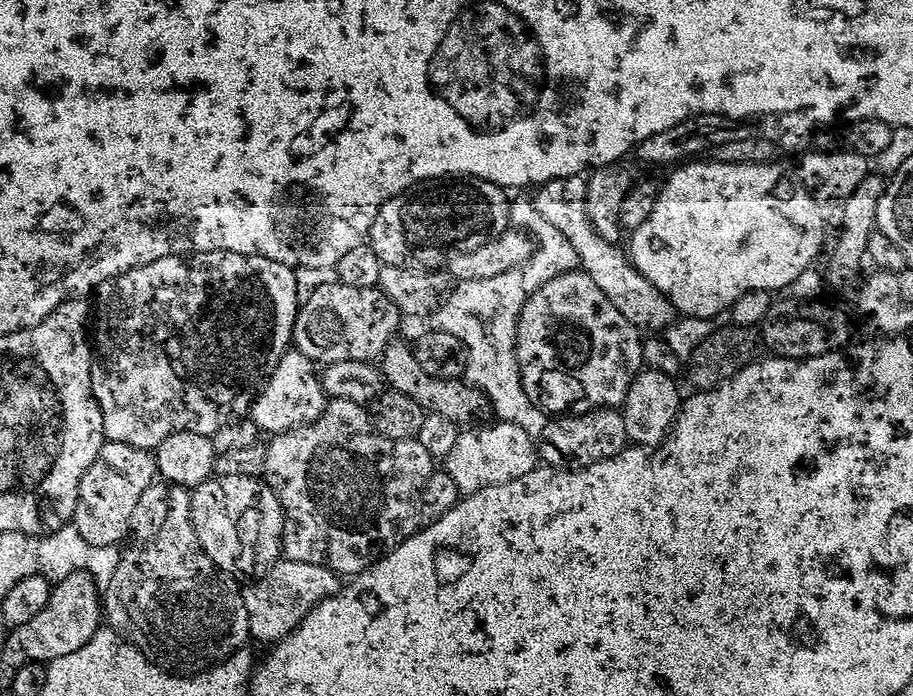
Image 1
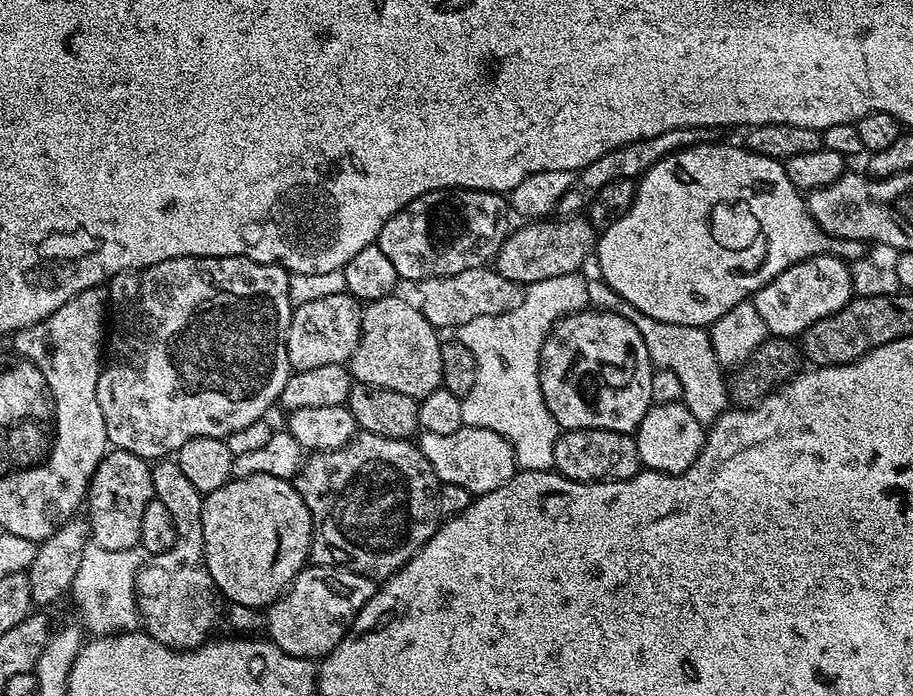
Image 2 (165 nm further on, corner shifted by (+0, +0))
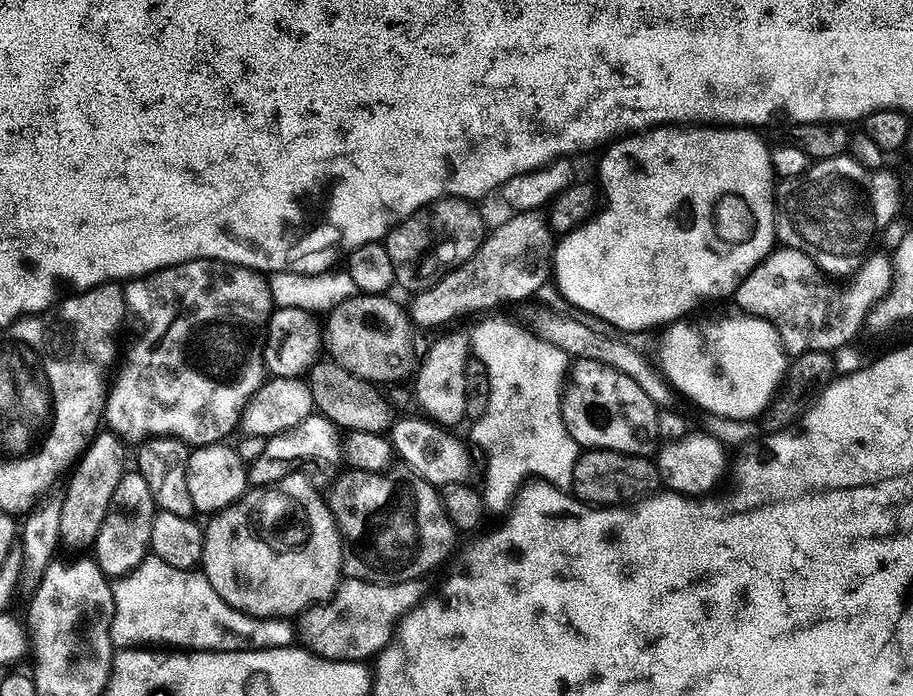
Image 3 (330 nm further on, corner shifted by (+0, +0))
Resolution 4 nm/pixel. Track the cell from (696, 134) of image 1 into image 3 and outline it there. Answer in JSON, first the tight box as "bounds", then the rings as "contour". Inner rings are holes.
{"bounds":[410,211,554,329],"contour":[[[543,211],[517,212],[509,215],[509,220],[504,220],[496,229],[489,231],[484,240],[478,246],[478,250],[466,262],[457,264],[451,268],[444,277],[436,280],[428,288],[415,293],[411,297],[410,319],[417,329],[440,328],[467,312],[480,312],[496,310],[499,304],[506,304],[510,300],[524,300],[535,297],[536,291],[543,283],[550,280],[554,269],[551,265],[554,255],[554,233],[548,224],[548,217]]]}

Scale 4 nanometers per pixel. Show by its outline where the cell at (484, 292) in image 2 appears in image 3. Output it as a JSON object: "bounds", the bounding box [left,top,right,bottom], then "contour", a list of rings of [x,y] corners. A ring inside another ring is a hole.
{"bounds":[526,306,673,406],"contour":[[[547,306],[535,307],[529,310],[528,320],[526,319],[527,327],[531,328],[533,336],[558,346],[558,350],[567,352],[569,357],[576,360],[594,360],[616,370],[622,370],[624,374],[634,378],[634,382],[638,382],[638,386],[646,390],[646,398],[650,398],[658,406],[668,406],[673,403],[673,385],[657,369],[657,373],[652,369],[648,362],[649,357],[645,353],[628,346],[624,338],[598,334],[597,331],[590,330],[584,323],[579,322],[575,315],[567,316],[567,311],[556,311],[555,308]]]}

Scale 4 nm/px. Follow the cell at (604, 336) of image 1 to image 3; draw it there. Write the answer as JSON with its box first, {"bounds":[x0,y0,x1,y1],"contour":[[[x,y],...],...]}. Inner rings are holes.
{"bounds":[560,360,658,457],"contour":[[[576,360],[570,368],[570,383],[560,397],[560,413],[570,438],[581,449],[605,448],[635,456],[651,457],[657,451],[658,405],[646,398],[646,390],[622,372],[602,362]]]}

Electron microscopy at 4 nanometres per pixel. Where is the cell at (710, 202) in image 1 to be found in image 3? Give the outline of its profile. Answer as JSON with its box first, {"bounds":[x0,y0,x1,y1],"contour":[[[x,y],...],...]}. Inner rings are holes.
{"bounds":[552,126,778,334],"contour":[[[661,126],[659,128],[650,128],[639,134],[629,134],[623,138],[617,138],[603,149],[604,157],[600,160],[600,180],[598,179],[599,187],[602,189],[603,195],[606,197],[606,203],[601,207],[600,211],[592,217],[591,220],[583,223],[580,227],[575,228],[573,232],[561,235],[558,243],[554,248],[554,255],[552,257],[552,267],[554,269],[554,281],[558,285],[565,301],[569,305],[574,304],[579,313],[588,313],[597,315],[598,318],[604,319],[615,329],[617,333],[627,334],[632,332],[647,332],[649,330],[656,330],[656,327],[667,326],[675,321],[683,320],[695,310],[699,304],[704,304],[707,300],[724,300],[733,295],[736,287],[742,282],[742,278],[746,278],[746,274],[750,274],[750,270],[754,270],[754,266],[758,266],[758,262],[762,262],[774,251],[778,244],[778,237],[776,235],[776,186],[778,177],[772,171],[772,153],[769,145],[764,145],[764,140],[759,136],[759,131],[753,130],[748,126]]]}

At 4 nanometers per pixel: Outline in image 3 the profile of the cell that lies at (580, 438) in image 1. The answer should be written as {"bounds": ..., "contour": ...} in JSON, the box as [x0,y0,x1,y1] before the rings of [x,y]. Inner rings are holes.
{"bounds":[570,448,660,506],"contour":[[[590,448],[581,451],[574,462],[570,491],[576,499],[584,501],[585,504],[620,506],[625,502],[635,502],[645,496],[651,496],[660,487],[660,472],[656,469],[655,459],[605,448]]]}

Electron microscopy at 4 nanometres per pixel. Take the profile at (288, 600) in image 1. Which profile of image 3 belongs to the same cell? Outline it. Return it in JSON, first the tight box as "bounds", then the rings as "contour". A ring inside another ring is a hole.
{"bounds":[298,579,426,661],"contour":[[[341,579],[335,592],[321,604],[304,609],[298,617],[298,640],[323,660],[367,661],[392,640],[396,626],[426,595],[423,579],[397,584],[375,584],[369,580]]]}

